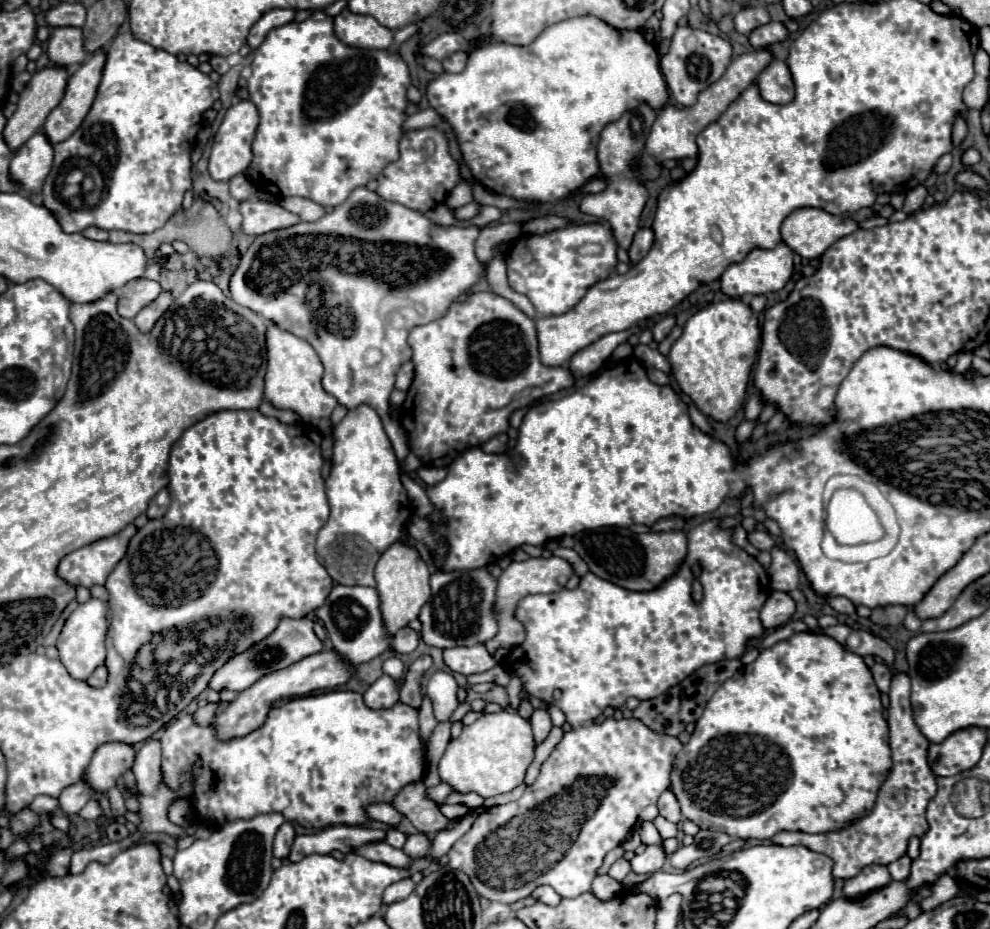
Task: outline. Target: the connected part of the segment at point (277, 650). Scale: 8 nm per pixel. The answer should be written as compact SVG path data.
M282 618L278 628L262 642L254 644L250 650L230 658L216 674L214 678L210 680L210 688L212 690L234 690L234 692L242 692L246 688L250 688L256 680L260 680L262 676L270 674L270 672L276 672L280 668L286 668L310 654L316 654L320 650L324 650L324 644L314 636L314 630L312 630L314 622L310 618Z

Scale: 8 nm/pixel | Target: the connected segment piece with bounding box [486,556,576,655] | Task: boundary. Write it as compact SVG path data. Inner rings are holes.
M558 556L530 558L526 562L512 562L502 576L498 578L498 636L494 640L490 640L490 644L486 644L486 650L491 655L494 654L496 648L500 646L520 646L526 638L526 630L524 624L516 618L516 604L528 596L528 594L548 594L548 592L558 592L566 586L566 582L576 574L574 566Z

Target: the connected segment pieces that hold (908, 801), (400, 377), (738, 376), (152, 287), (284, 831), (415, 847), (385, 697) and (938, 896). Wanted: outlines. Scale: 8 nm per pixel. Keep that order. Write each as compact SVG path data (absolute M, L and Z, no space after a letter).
M896 674L892 678L892 686L890 686L890 708L888 708L888 726L890 726L890 748L892 748L892 770L890 776L886 778L886 782L882 784L874 810L870 816L858 820L856 824L852 824L846 830L838 830L838 832L824 832L824 834L806 834L806 832L780 832L778 836L772 838L772 842L780 844L780 846L804 846L808 850L814 852L822 852L826 856L830 856L834 860L834 876L836 878L852 878L856 876L864 866L870 864L890 864L894 860L898 860L900 856L906 854L906 846L908 846L908 838L910 836L922 836L928 830L928 822L926 822L926 806L928 802L936 796L936 778L930 772L930 766L926 764L926 748L928 748L928 740L926 736L920 732L920 728L916 726L914 718L912 718L912 710L910 710L910 678L906 674Z
M407 362L401 366L395 381L395 388L401 391L408 391L414 377L414 367L411 362Z
M726 298L706 306L686 322L682 336L670 348L668 360L680 390L690 396L696 408L718 422L728 422L744 404L758 346L760 324L752 308L740 300Z
M146 278L130 280L118 292L118 314L124 318L134 318L146 304L158 298L160 290L162 288L158 282Z
M284 822L278 828L276 838L274 838L274 856L280 858L280 860L288 858L292 842L294 842L294 826L292 826L292 822Z
M418 832L418 834L408 836L408 840L406 840L406 844L404 844L402 850L404 850L408 856L412 856L412 858L424 858L424 856L428 856L430 848L432 848L430 838L428 838L426 834Z
M380 676L364 694L364 702L372 710L392 708L398 702L398 684L388 676Z
M944 874L944 876L938 880L938 884L932 888L932 896L920 900L920 910L922 910L922 912L934 910L938 904L942 904L942 902L946 902L946 900L958 896L958 894L960 894L960 886L958 886L956 878L950 876L950 874Z

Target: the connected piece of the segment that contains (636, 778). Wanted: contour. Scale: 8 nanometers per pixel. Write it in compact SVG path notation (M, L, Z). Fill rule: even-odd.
M606 718L600 724L578 726L564 734L562 742L542 764L536 782L526 788L526 794L520 800L488 808L474 820L472 828L448 852L448 866L462 870L480 896L502 904L512 904L530 896L530 892L540 884L552 886L562 898L574 898L590 892L592 880L596 878L596 870L602 866L604 856L626 840L630 830L636 826L642 808L656 804L660 794L670 788L674 756L680 750L682 744L676 736L658 734L636 718ZM578 780L588 780L592 788L570 788Z

